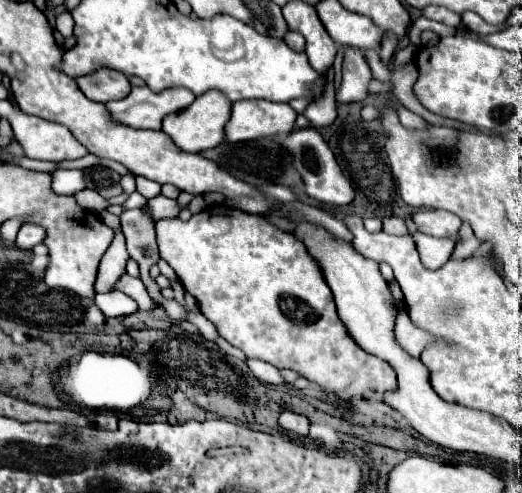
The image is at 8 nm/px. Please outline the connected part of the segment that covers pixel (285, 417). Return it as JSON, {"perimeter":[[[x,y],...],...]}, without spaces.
{"perimeter":[[[284,411],[278,419],[280,427],[284,431],[290,431],[298,437],[306,437],[308,435],[308,427],[310,427],[310,421],[304,417],[304,415],[298,415],[298,413],[290,413],[290,411]]]}

